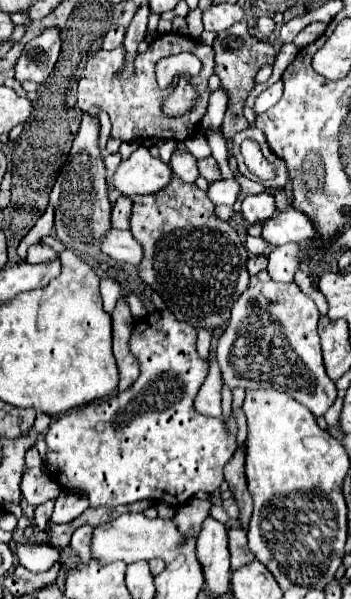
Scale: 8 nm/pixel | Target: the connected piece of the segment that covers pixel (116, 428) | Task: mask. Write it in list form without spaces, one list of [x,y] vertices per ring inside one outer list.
[[[158,310],[134,324],[130,346],[140,362],[138,380],[124,392],[56,418],[46,432],[46,470],[64,490],[84,492],[90,508],[116,508],[138,500],[160,500],[174,506],[176,498],[180,506],[200,490],[216,492],[224,482],[222,468],[232,458],[238,444],[236,436],[226,430],[224,420],[202,416],[192,406],[208,374],[208,362],[200,360],[196,354],[196,330],[172,318],[170,310]]]

